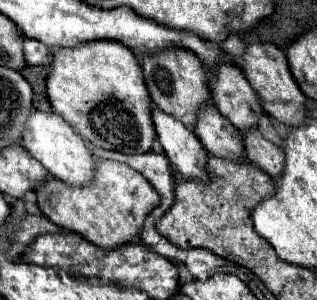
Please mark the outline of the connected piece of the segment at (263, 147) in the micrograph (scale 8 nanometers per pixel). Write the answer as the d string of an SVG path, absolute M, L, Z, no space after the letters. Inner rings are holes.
M249 130L245 132L245 154L247 154L247 160L261 168L263 172L267 172L271 178L279 178L281 172L283 172L283 150L279 146L275 146L273 142L265 140L261 136L259 130Z

